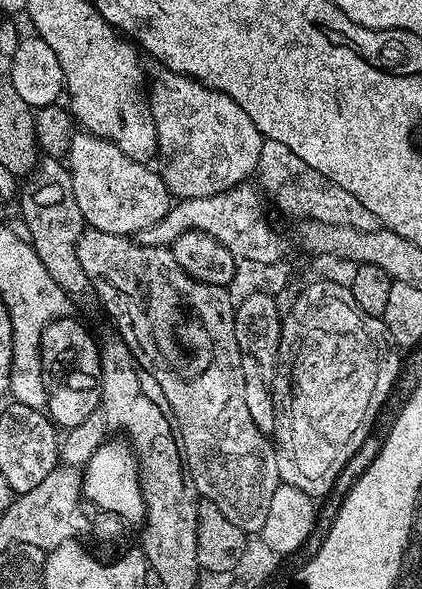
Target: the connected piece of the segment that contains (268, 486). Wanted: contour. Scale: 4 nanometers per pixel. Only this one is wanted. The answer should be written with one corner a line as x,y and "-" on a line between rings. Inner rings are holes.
89,227
83,228
82,234
78,239
78,259
80,267
84,269
84,275
90,280
92,293
102,300
102,305
106,308
106,313
118,324
117,332
123,341
131,346
140,358
141,364
153,372
156,383
160,383
160,391
164,391
164,399
170,405
172,420
176,426
176,432
180,438
182,446
182,456
186,462
186,471
190,474
192,483
196,487
199,498
216,503
220,511
236,527
240,527
247,535
261,534
264,527
264,519
268,517
268,506
272,503
272,495
279,485
278,468
276,467
276,455
274,454
273,444
268,440
267,434
262,433
256,423
252,423
252,415
248,415
248,406
244,403
244,379
242,378
242,368
240,367
240,347
236,343
236,327
234,326
235,306
229,299
229,291
225,285
213,285
212,283
200,283
192,279
182,268
180,263
176,263
173,248
170,247
144,247
136,243
133,236
121,237
105,233
99,229
-
182,349
190,358
178,369
178,356

